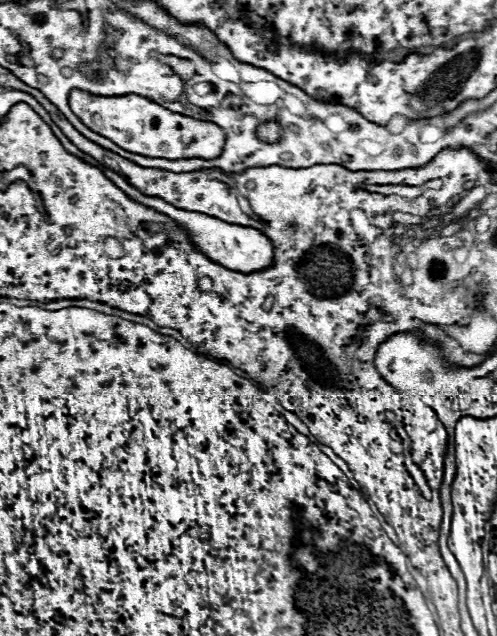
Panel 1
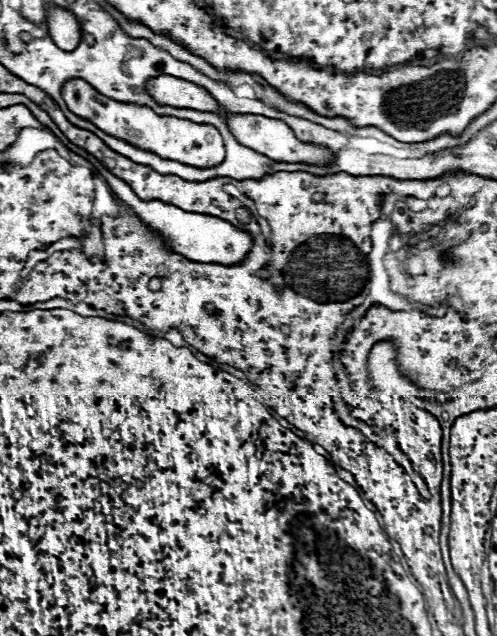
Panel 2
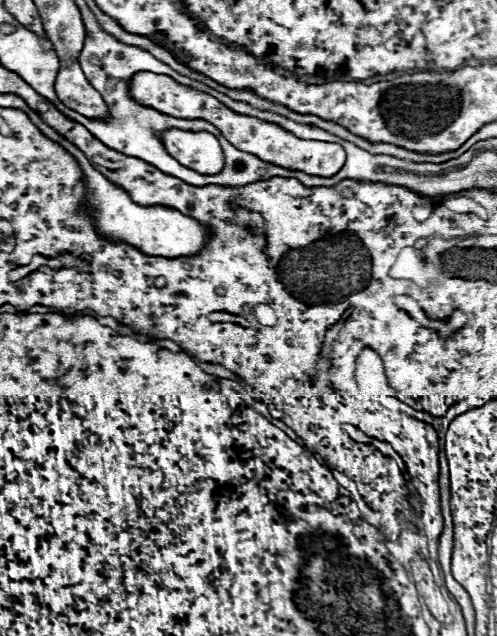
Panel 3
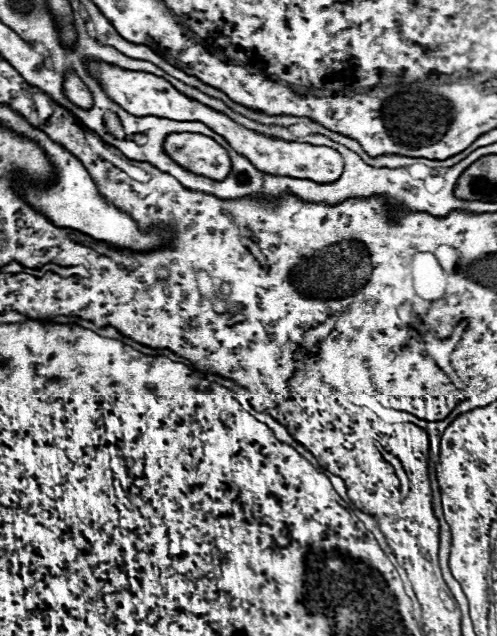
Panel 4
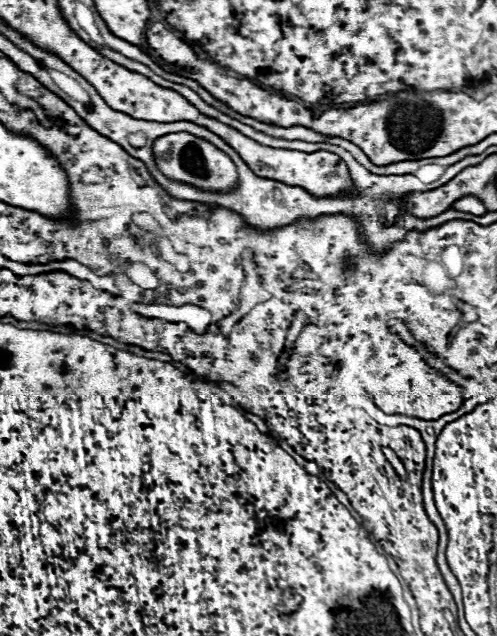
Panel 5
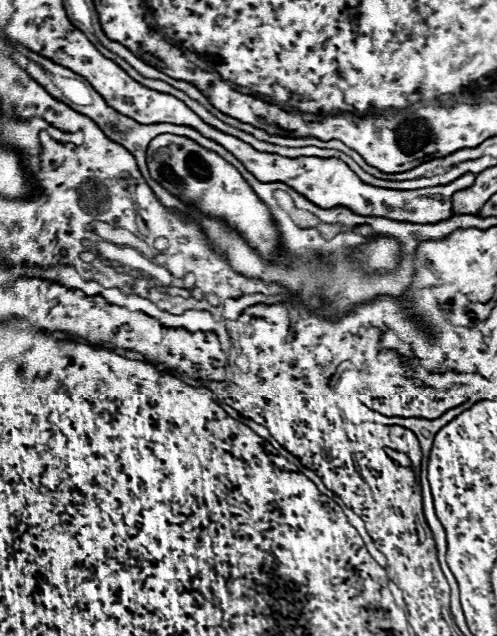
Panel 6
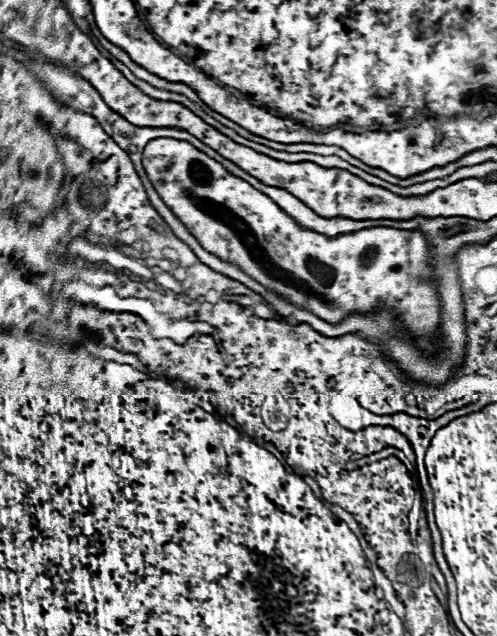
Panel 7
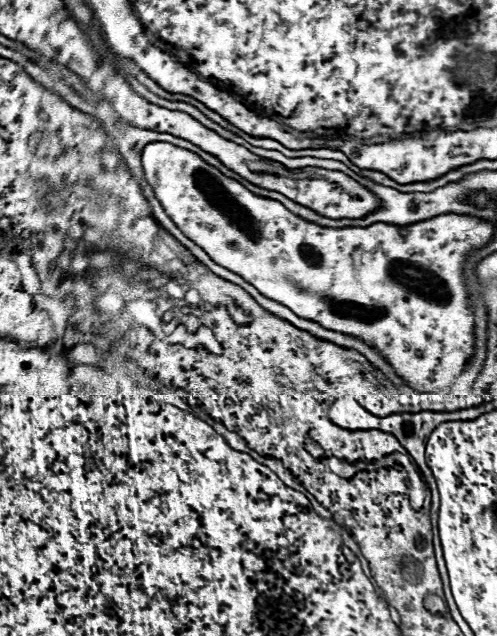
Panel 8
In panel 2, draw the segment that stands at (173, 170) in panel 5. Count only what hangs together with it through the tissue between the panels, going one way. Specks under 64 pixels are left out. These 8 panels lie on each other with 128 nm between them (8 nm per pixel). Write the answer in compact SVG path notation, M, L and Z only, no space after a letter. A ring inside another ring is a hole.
M72 78L64 84L62 96L70 108L80 118L86 118L96 128L104 130L106 134L124 140L136 148L150 150L166 160L176 160L196 168L212 168L224 160L224 142L220 132L210 124L196 124L190 120L180 120L174 116L160 116L152 108L132 102L116 102L100 92L96 92L88 82L80 78Z

